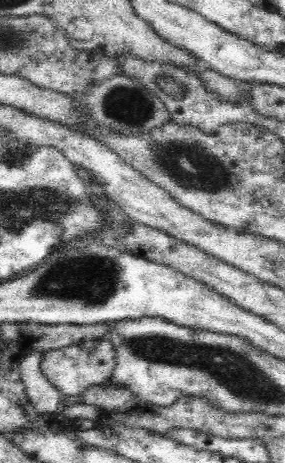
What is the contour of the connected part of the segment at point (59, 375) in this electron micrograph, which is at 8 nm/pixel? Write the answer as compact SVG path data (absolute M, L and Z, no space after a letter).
M84 339L68 347L50 350L42 355L40 370L46 379L64 395L79 395L88 387L105 383L112 377L115 368L116 353L108 339Z

